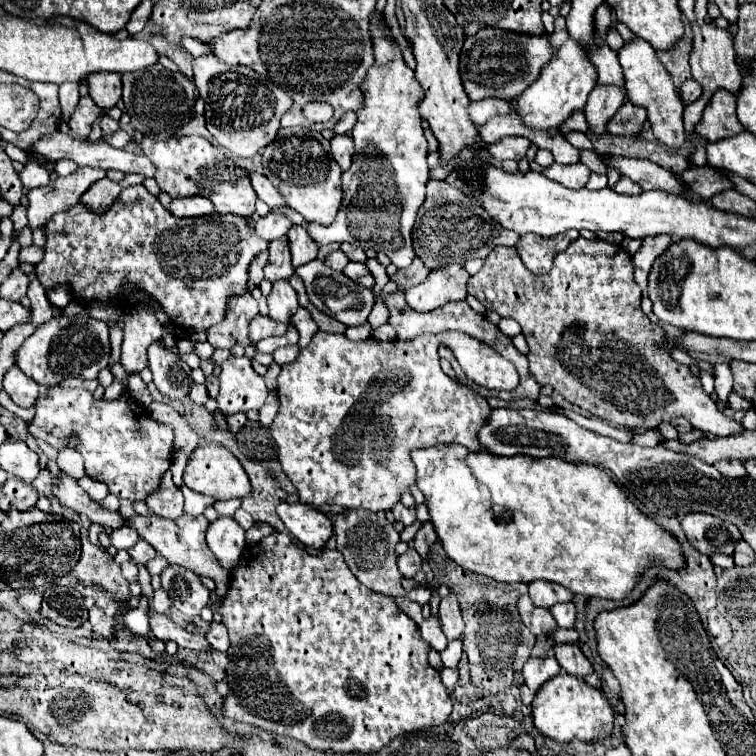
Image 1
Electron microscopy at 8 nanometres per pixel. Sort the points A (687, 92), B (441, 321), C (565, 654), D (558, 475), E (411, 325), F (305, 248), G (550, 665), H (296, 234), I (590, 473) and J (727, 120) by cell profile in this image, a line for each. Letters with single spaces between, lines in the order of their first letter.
A
B E
C
D I
F H
G
J

